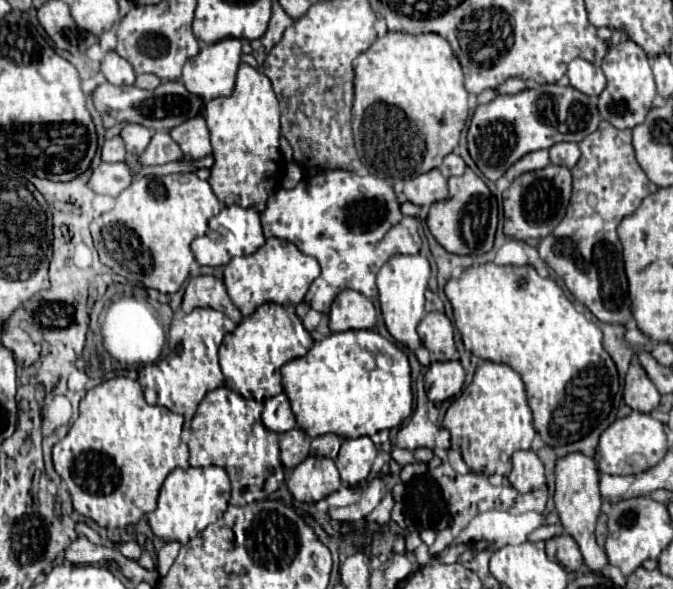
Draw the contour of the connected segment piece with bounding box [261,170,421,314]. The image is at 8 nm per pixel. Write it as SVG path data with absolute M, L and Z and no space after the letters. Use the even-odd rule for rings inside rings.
M325 170L317 176L303 178L291 190L273 192L267 200L265 210L261 212L261 224L263 224L265 238L271 238L271 236L285 238L293 242L303 254L317 258L321 266L321 274L319 278L313 280L305 296L305 302L321 314L329 314L329 308L335 296L347 288L357 290L367 298L375 298L377 296L375 276L379 268L395 254L417 254L421 248L417 220L401 214L397 196L391 190L391 186L377 176L357 176L355 172L347 172L347 170ZM397 224L399 224L399 238L387 238L387 232L391 232Z

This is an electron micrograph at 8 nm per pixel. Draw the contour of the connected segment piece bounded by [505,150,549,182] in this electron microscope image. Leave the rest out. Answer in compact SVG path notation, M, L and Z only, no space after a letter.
M535 150L535 152L529 152L525 154L521 160L517 160L509 170L507 170L507 180L513 182L519 174L523 172L529 172L529 170L541 170L543 166L549 164L549 152L547 150Z

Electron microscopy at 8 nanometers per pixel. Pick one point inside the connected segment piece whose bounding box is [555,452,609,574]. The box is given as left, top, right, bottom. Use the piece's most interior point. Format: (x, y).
(577, 500)

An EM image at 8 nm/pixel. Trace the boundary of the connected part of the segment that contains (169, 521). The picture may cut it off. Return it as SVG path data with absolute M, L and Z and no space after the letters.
M207 466L207 468L175 468L167 480L163 482L163 488L157 498L157 508L147 514L149 526L153 534L165 542L177 540L181 544L187 544L195 534L205 530L211 522L219 520L219 514L227 510L231 498L231 484L229 476L219 466Z

